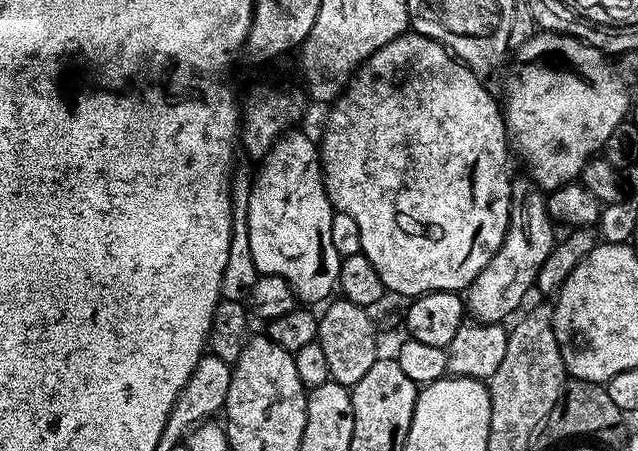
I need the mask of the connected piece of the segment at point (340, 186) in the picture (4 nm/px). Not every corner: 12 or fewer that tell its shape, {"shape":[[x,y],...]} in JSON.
{"shape":[[414,31],[321,137],[388,294],[466,290],[505,239],[505,113]]}

